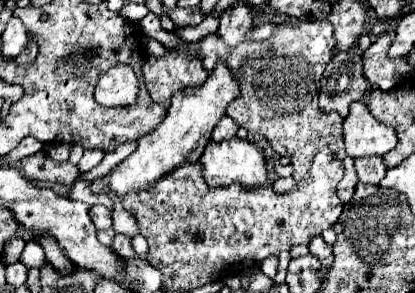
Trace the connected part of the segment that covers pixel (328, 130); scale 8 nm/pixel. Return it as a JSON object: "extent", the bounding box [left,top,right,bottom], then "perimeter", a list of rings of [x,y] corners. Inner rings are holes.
{"extent":[203,20,359,202],"perimeter":[[[301,20],[297,26],[289,22],[277,24],[273,36],[265,42],[241,42],[235,48],[227,46],[219,36],[211,34],[203,40],[203,66],[209,70],[217,60],[225,60],[237,74],[241,96],[227,106],[227,116],[239,126],[255,130],[267,138],[279,156],[291,158],[293,178],[301,182],[311,168],[317,148],[329,146],[333,154],[345,164],[345,176],[339,182],[337,194],[349,202],[359,182],[353,158],[347,156],[343,144],[343,118],[339,114],[321,112],[317,96],[321,92],[321,74],[333,56],[335,40],[329,20]]]}

